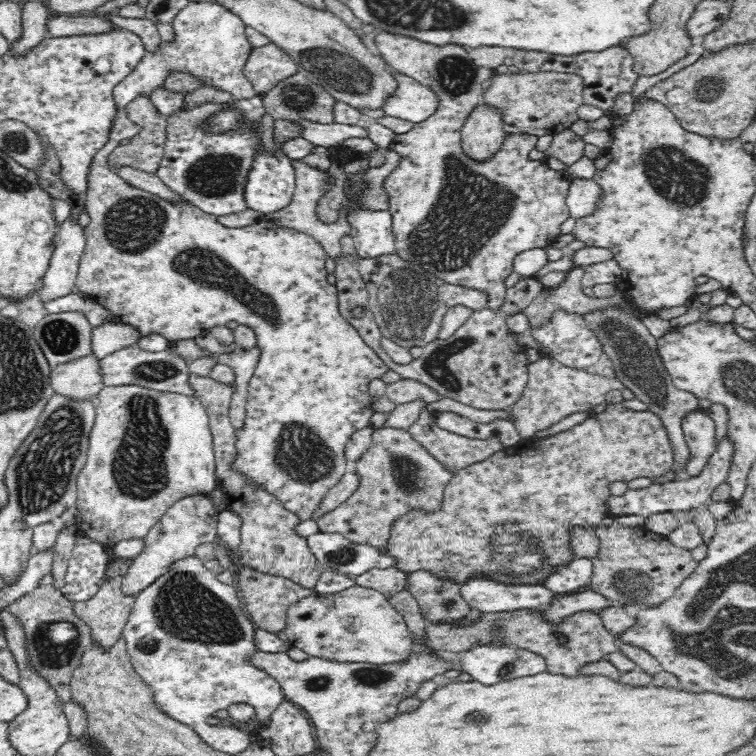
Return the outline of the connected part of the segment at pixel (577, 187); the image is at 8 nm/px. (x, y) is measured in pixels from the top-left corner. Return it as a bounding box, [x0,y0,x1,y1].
[566,174,601,219]

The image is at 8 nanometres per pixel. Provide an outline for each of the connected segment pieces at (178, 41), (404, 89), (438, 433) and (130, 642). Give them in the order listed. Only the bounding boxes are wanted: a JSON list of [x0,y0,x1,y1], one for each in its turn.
[[113,1,256,111],[383,73,440,123],[408,410,502,473],[123,555,310,755]]

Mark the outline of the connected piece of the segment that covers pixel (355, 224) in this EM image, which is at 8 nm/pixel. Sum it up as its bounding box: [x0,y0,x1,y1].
[350,208,396,258]

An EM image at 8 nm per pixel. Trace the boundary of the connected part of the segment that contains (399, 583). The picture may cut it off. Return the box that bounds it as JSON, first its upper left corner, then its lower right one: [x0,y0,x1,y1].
[355,568,408,600]

